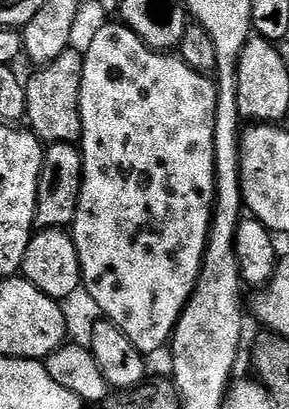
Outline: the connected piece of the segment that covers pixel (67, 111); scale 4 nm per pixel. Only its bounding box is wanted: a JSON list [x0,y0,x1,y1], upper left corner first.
[26,49,84,144]

